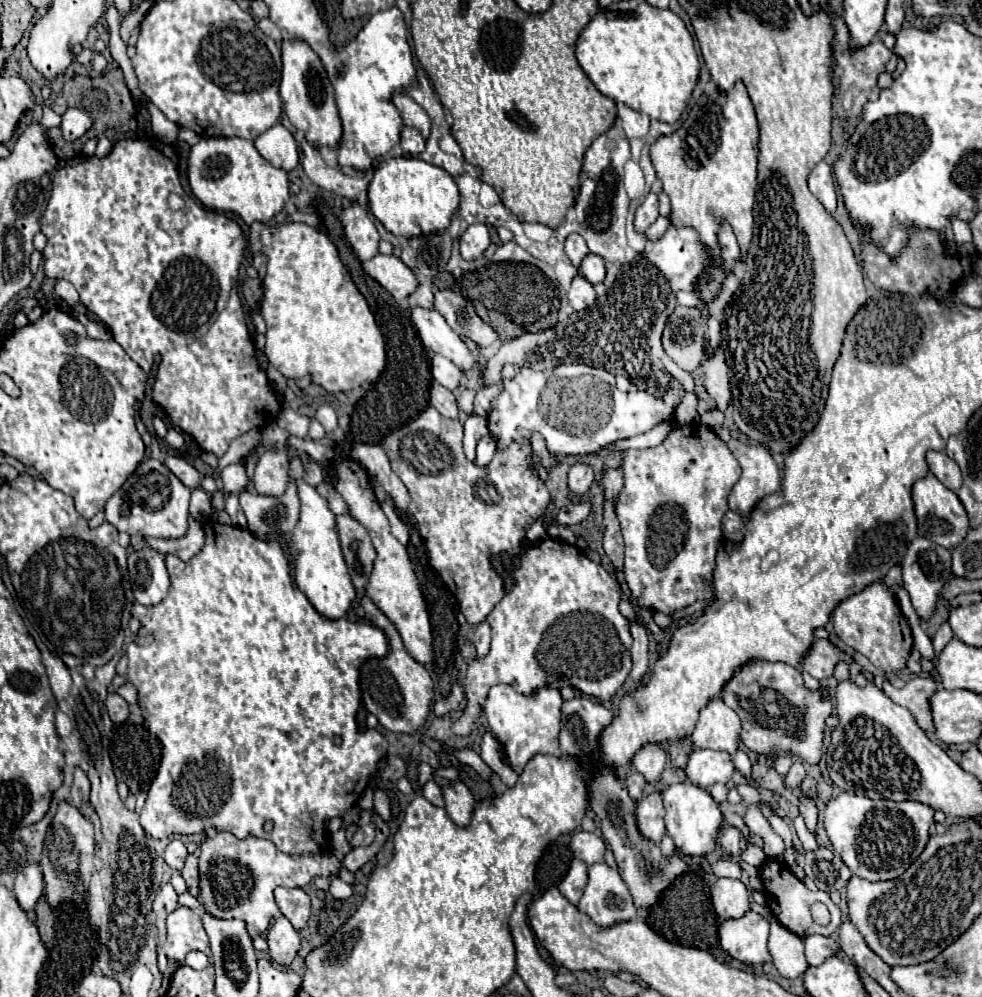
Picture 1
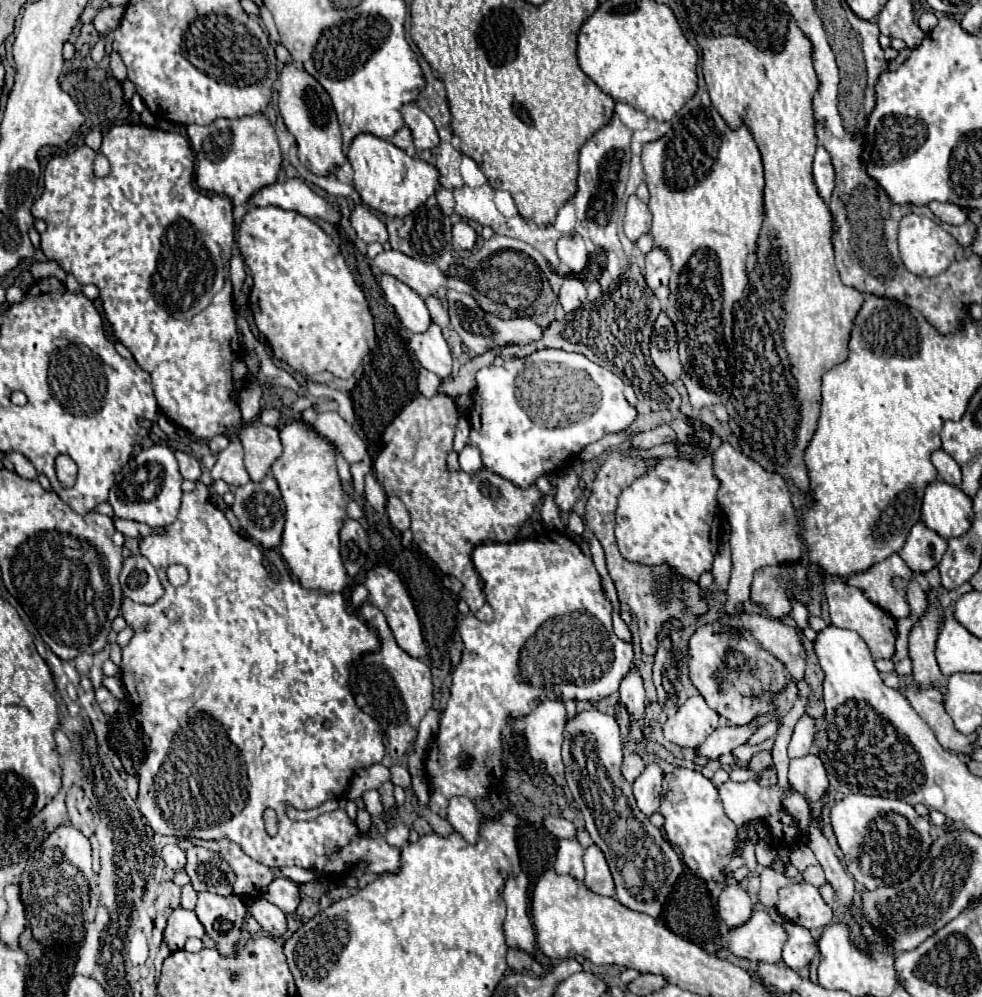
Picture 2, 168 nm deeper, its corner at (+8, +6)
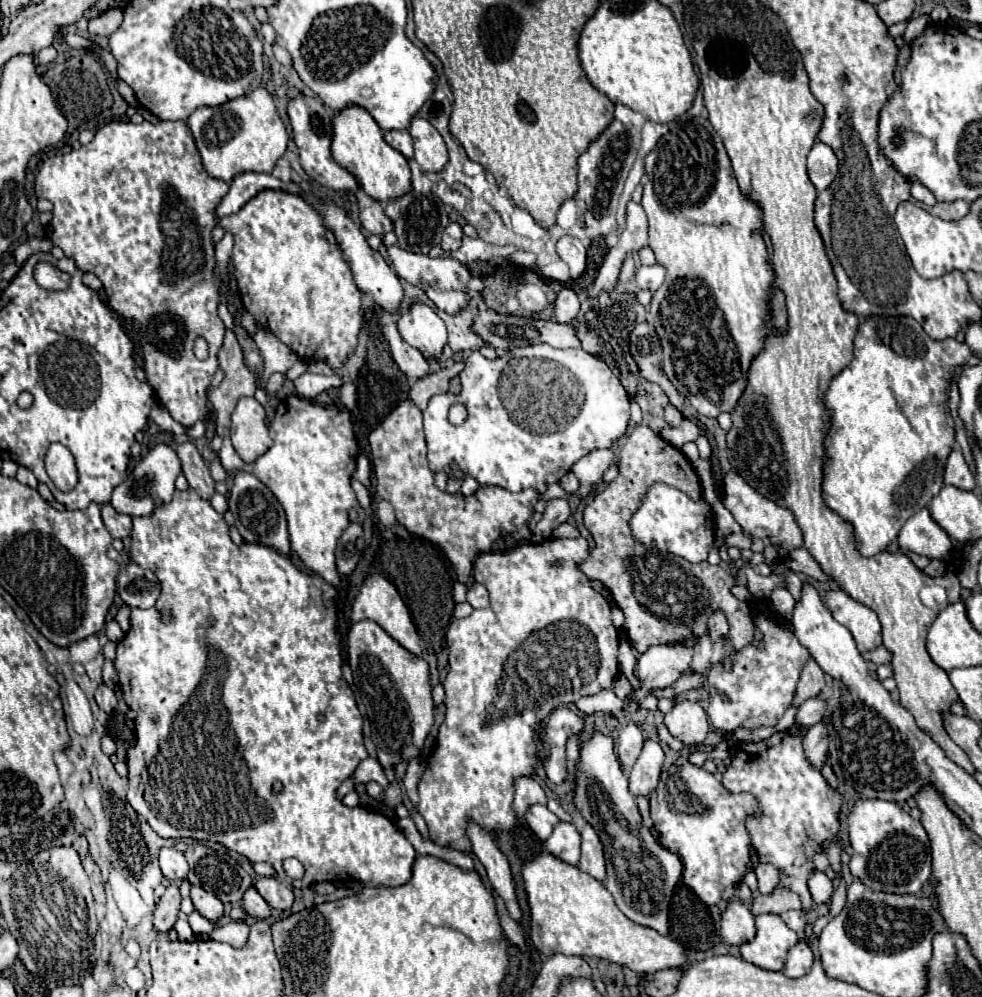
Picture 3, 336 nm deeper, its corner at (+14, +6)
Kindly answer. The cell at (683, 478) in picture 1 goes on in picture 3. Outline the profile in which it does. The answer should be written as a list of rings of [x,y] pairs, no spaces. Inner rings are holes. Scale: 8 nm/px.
[[[655,484],[649,488],[641,510],[631,518],[633,536],[653,548],[667,548],[693,564],[707,560],[707,552],[713,542],[713,512],[705,500],[691,500],[681,490],[673,490],[667,484]]]

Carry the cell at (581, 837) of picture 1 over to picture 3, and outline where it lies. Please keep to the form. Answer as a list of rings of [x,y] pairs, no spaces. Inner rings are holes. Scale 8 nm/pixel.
[[[541,804],[529,806],[525,818],[527,818],[529,828],[537,834],[539,840],[547,840],[551,830],[553,830],[553,826],[559,822],[559,818],[553,812],[549,812],[547,806],[541,806]]]

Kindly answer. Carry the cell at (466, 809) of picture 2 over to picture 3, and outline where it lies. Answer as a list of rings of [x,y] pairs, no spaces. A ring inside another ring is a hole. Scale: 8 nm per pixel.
[[[469,824],[467,834],[469,834],[471,844],[473,844],[473,854],[485,866],[493,888],[505,900],[511,918],[519,922],[521,920],[521,910],[519,910],[519,904],[517,904],[515,884],[513,884],[513,878],[511,878],[511,870],[509,870],[507,858],[501,854],[501,850],[497,848],[495,840],[481,826]]]

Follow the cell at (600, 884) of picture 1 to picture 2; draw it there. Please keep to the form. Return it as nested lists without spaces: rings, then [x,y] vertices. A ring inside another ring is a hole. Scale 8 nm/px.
[[[591,846],[585,850],[583,858],[585,858],[585,872],[587,872],[583,884],[595,894],[615,898],[615,884],[603,852],[597,846]]]

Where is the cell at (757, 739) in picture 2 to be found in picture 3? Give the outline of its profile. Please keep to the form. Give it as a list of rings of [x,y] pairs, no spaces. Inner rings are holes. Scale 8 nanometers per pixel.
[[[809,660],[805,664],[805,670],[801,672],[801,680],[797,686],[797,696],[795,696],[795,704],[805,702],[807,698],[813,698],[821,692],[821,688],[825,686],[825,672],[817,666],[815,660]]]

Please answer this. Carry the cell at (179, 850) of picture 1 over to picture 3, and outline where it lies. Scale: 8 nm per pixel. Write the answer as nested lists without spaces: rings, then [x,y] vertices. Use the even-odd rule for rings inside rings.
[[[161,848],[159,864],[161,864],[163,876],[171,882],[181,882],[189,874],[189,864],[177,848]]]

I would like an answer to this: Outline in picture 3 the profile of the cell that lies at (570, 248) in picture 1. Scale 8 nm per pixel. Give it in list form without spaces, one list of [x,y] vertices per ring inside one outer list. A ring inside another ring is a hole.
[[[563,236],[557,240],[557,254],[561,256],[561,260],[569,266],[569,274],[571,278],[579,278],[585,272],[585,264],[587,264],[587,250],[581,244],[581,240],[573,238],[573,236]]]

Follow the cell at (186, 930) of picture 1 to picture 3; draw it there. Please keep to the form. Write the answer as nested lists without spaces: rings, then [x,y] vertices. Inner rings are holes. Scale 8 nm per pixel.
[[[197,910],[193,914],[189,914],[189,924],[195,934],[211,934],[215,930],[215,926],[207,918],[203,918]]]

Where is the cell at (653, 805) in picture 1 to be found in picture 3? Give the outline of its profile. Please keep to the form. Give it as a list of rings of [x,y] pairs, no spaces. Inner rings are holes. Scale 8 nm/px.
[[[647,740],[629,770],[629,790],[633,796],[649,796],[659,782],[665,752],[657,740]]]

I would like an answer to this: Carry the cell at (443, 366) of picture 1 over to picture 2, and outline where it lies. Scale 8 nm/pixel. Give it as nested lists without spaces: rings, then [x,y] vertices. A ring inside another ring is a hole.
[[[431,324],[427,334],[413,334],[409,346],[425,370],[437,374],[441,380],[449,378],[453,358],[437,324]]]

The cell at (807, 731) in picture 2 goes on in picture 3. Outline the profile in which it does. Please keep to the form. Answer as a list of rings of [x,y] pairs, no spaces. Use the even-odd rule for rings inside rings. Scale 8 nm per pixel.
[[[821,696],[809,698],[801,704],[795,722],[803,726],[813,726],[813,722],[819,722],[825,716],[825,710],[827,710],[827,702]]]

